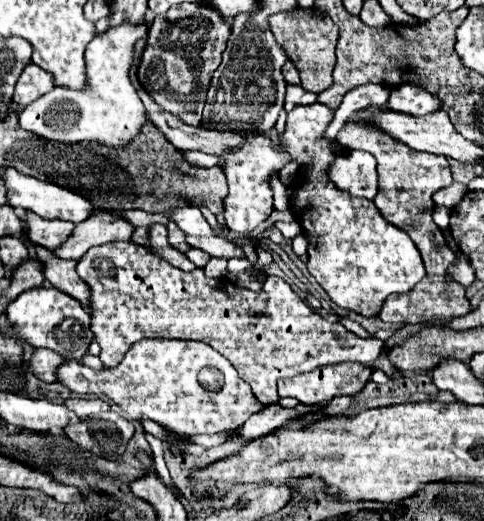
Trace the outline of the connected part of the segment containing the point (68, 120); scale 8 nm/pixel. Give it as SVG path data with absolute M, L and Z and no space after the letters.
M126 18L118 26L110 26L108 30L100 32L86 48L86 88L52 88L46 96L30 102L20 112L20 128L32 132L42 140L60 144L96 142L98 146L108 148L122 148L130 144L138 136L142 126L150 122L144 104L138 98L138 92L130 80L136 42L142 40L146 34L146 18L142 18L140 22L132 22L130 18Z

